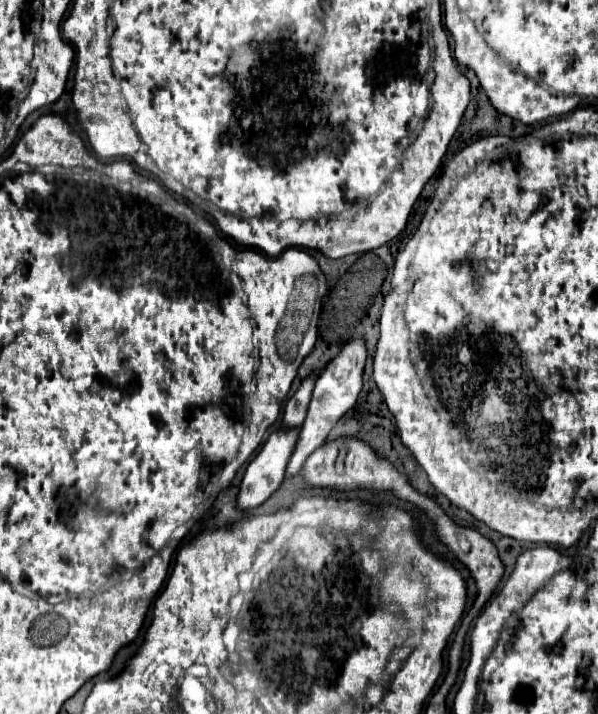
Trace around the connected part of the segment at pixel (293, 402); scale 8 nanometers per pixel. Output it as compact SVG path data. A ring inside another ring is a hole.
M310 373L302 385L298 387L298 391L288 399L286 407L284 407L284 421L282 427L300 427L306 419L306 411L310 405L310 395L314 391L314 383L318 379L318 373Z

